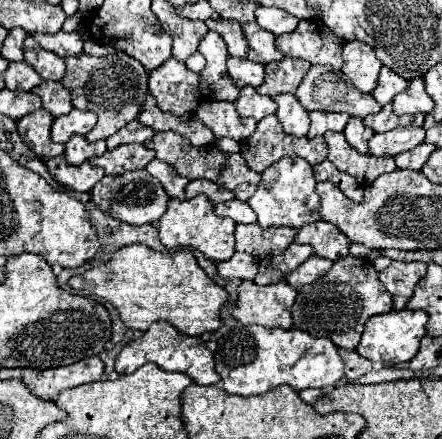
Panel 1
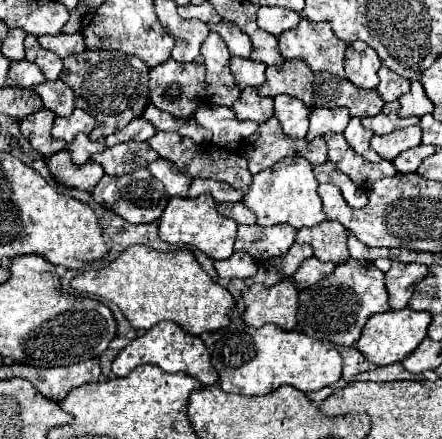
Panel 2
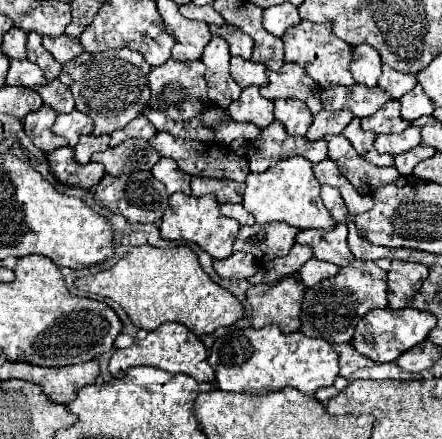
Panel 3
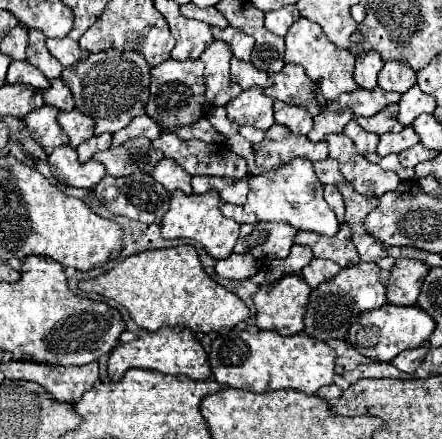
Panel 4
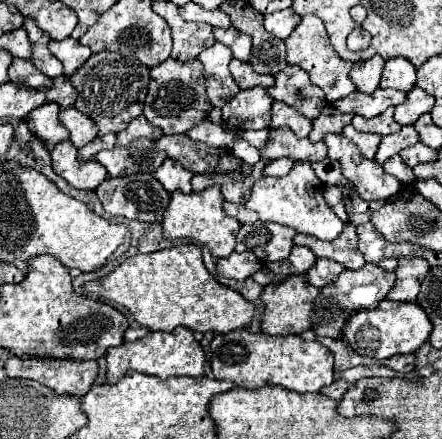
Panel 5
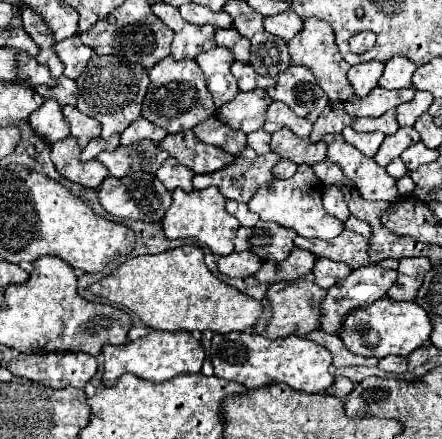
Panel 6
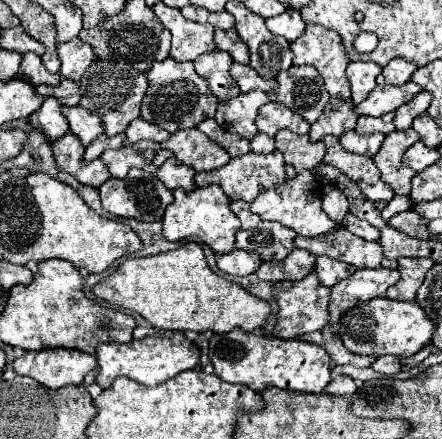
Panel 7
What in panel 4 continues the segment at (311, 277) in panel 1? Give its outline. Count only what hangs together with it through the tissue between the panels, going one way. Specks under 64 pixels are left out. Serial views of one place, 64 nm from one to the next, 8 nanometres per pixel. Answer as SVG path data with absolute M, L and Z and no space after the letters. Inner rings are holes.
M314 258L314 260L308 264L308 268L302 270L302 278L306 280L306 284L308 284L310 288L316 288L316 286L322 284L324 280L334 278L338 272L340 272L340 266L334 264L332 260Z

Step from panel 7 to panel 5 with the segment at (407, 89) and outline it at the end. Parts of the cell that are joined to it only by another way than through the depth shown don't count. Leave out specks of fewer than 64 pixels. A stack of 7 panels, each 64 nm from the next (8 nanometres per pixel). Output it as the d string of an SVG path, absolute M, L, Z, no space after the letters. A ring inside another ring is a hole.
M376 88L372 94L364 94L364 92L352 92L350 96L336 100L332 106L340 112L352 112L352 114L360 114L364 118L374 118L380 112L384 112L390 106L402 104L406 100L404 92L392 92L392 90L382 90Z

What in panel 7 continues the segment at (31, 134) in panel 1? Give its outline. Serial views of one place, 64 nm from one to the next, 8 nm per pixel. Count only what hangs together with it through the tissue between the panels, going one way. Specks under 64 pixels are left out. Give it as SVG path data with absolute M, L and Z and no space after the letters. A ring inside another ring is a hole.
M46 98L44 104L40 106L38 112L32 114L30 122L36 130L40 130L42 134L48 136L48 140L58 140L60 136L64 136L68 132L68 120L62 114L62 106L56 98Z

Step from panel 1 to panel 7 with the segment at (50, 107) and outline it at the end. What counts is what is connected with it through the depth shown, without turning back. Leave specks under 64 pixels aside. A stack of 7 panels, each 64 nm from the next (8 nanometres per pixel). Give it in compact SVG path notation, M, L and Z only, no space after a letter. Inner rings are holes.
M62 78L60 86L36 86L36 90L44 98L48 98L48 96L56 98L64 106L78 106L78 102L80 102L78 84L74 80L68 80L68 78Z

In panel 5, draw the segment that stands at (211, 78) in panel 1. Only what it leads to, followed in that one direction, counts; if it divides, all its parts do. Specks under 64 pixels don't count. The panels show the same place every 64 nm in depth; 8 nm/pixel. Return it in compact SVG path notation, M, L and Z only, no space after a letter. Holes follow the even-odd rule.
M220 42L206 48L198 60L204 64L204 78L206 78L206 96L210 104L222 108L230 98L234 98L240 88L234 84L230 76L228 64L232 60L232 50Z

